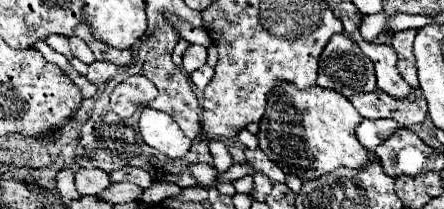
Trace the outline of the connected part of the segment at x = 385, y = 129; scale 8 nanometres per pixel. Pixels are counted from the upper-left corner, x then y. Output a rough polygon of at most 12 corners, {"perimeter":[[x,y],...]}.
{"perimeter":[[363,120],[357,140],[375,150],[395,130],[395,120]]}

